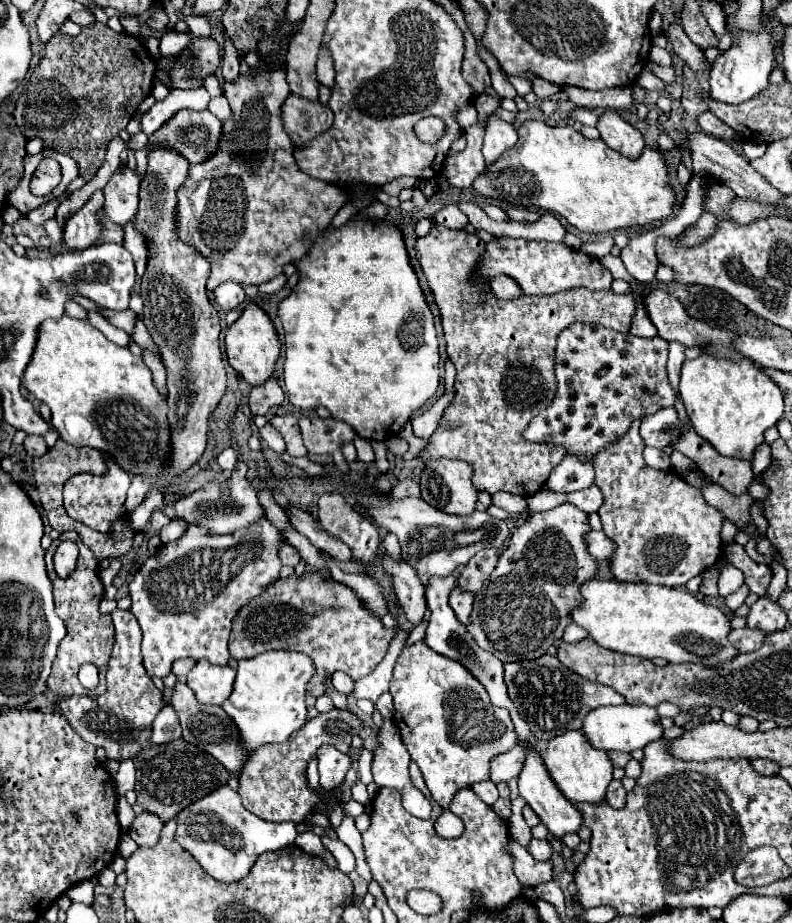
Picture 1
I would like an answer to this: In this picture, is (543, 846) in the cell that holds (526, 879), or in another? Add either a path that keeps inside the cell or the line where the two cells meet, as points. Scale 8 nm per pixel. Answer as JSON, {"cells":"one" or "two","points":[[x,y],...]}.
{"cells":"two","points":[[528,850],[529,853],[531,853],[531,855],[533,855],[533,857],[535,857],[535,859],[538,859],[539,861],[546,861],[551,858]]}

